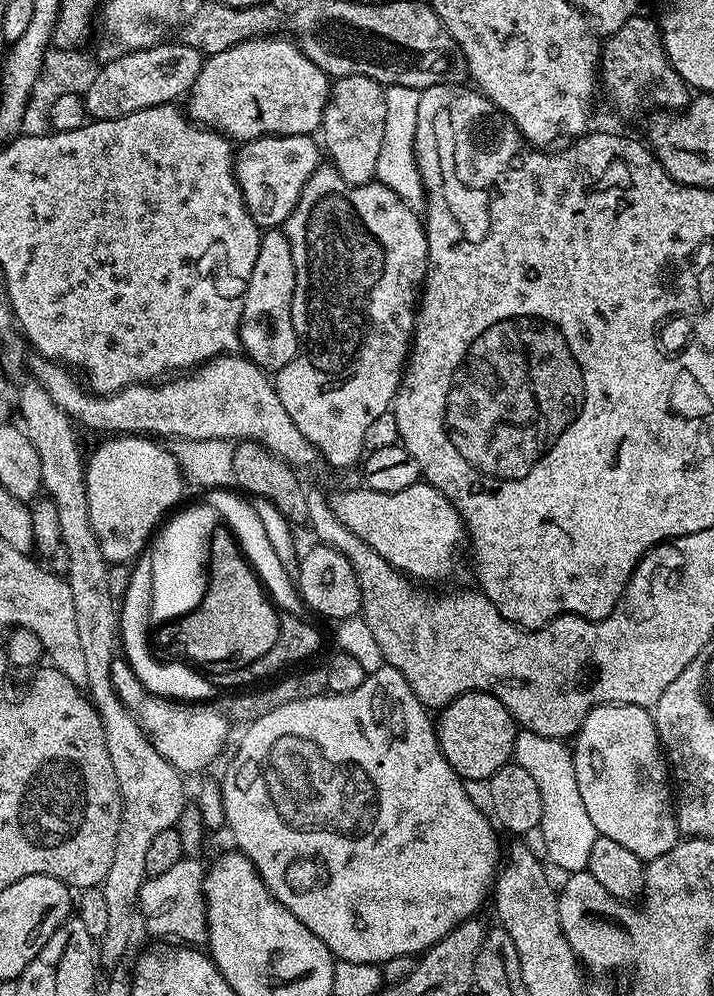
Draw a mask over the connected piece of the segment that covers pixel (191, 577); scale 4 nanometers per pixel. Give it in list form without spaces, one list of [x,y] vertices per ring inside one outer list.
[[[199,502],[193,508],[178,513],[169,524],[168,522],[169,520],[159,529],[150,548],[153,558],[153,609],[150,610],[148,643],[158,666],[184,668],[204,679],[206,684],[218,682],[223,673],[242,670],[246,665],[204,664],[204,660],[192,660],[192,656],[168,652],[168,648],[160,644],[160,632],[176,628],[180,620],[188,620],[192,612],[200,612],[200,608],[204,608],[204,600],[208,600],[208,588],[212,588],[212,540],[216,540],[216,532],[228,532],[228,540],[236,540],[236,536],[229,521],[225,519],[224,512],[205,502]]]

